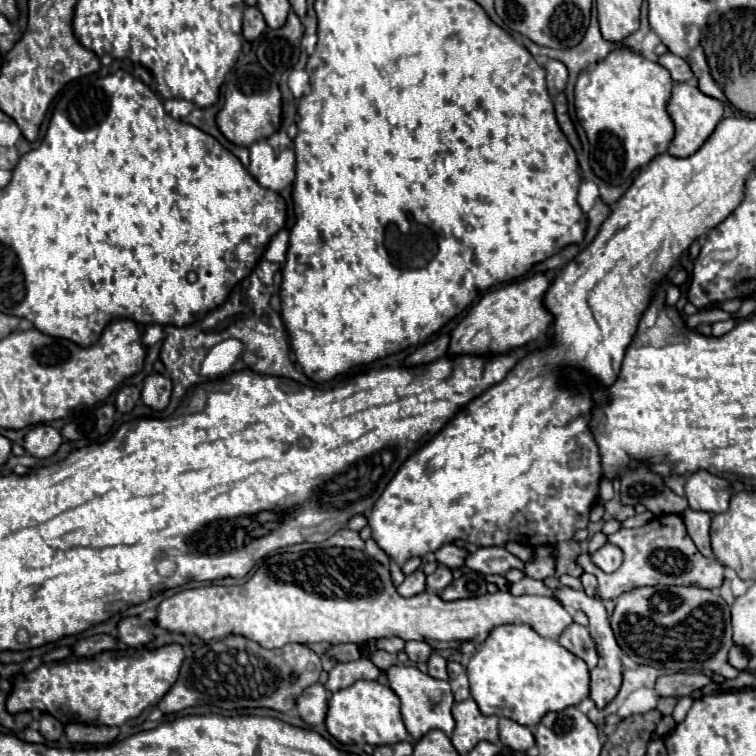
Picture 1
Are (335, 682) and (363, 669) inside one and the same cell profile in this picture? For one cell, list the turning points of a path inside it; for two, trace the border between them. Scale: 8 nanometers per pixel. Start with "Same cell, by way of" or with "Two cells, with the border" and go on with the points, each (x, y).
Same cell, by way of (338, 669)

